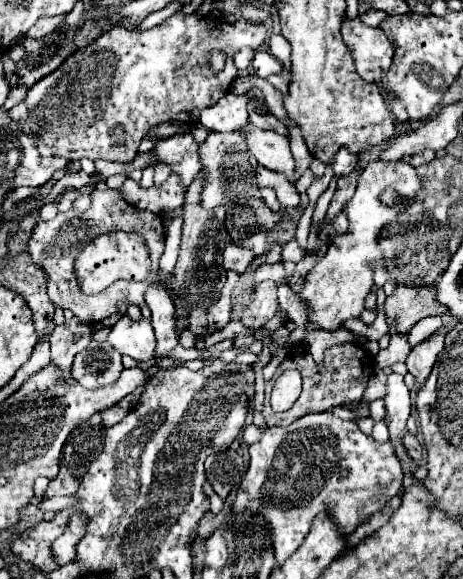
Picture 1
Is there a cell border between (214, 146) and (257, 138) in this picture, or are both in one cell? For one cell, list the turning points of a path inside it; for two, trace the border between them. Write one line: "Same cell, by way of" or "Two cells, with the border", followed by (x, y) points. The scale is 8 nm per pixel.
Two cells, with the border (242, 128), (247, 133), (248, 148), (256, 158), (256, 161), (258, 161), (259, 165)

